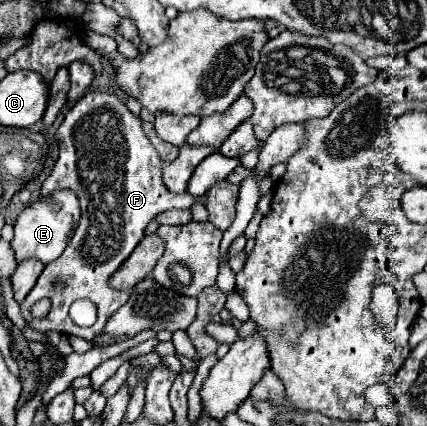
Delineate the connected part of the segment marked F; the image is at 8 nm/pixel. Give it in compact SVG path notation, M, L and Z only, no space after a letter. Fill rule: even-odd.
M88 92L66 114L56 138L60 142L60 158L42 184L42 196L56 188L74 190L80 200L82 218L62 256L46 266L36 286L20 302L20 312L28 326L38 332L56 330L66 336L92 340L102 334L106 320L130 298L130 292L114 290L110 286L110 276L144 238L148 222L168 208L192 208L196 202L206 206L206 196L194 198L190 194L172 194L164 186L164 162L148 142L142 130L142 120L114 94ZM42 298L50 298L52 310L46 318L36 320L30 314L30 306ZM80 298L88 298L98 306L98 320L90 328L76 326L68 316L70 304Z

